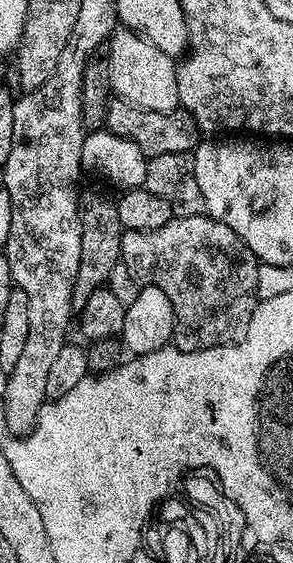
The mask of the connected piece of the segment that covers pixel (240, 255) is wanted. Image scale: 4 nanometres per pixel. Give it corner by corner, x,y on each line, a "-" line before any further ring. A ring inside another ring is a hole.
209,214
199,217
179,217
167,221
154,231
125,231
121,236
121,263
137,285
152,285
163,289
173,310
172,346
178,351
212,351
240,343
249,334
259,298
256,275
259,260
247,245
227,225

